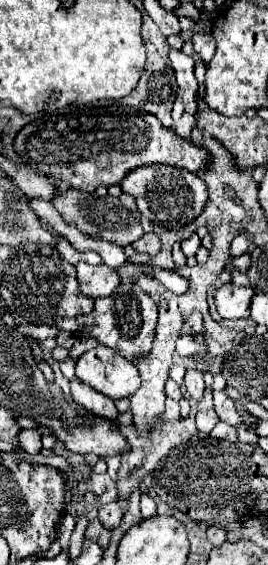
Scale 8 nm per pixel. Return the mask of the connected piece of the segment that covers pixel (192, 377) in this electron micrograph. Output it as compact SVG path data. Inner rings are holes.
M187 370L185 372L185 388L191 394L191 400L197 400L203 396L205 384L203 384L203 374L199 370Z

